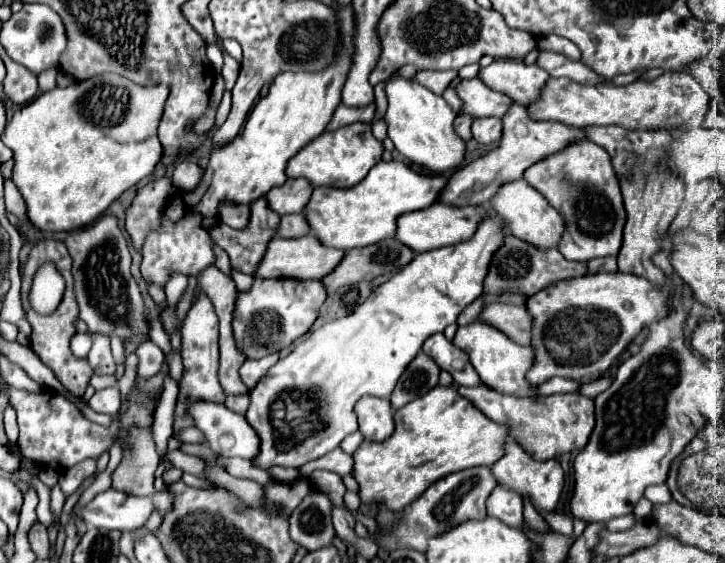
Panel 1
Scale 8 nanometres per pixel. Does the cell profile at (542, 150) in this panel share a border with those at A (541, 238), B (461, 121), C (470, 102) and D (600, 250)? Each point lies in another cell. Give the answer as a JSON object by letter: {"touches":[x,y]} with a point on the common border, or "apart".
{"A":{"touches":[500,188]},"B":"apart","C":{"touches":[508,110]},"D":{"touches":[550,154]}}

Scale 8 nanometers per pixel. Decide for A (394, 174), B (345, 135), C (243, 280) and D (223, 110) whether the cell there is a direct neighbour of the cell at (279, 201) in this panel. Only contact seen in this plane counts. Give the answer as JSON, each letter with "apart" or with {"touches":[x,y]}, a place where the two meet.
{"A":{"touches":[309,198]},"B":{"touches":[303,177]},"C":"apart","D":"apart"}

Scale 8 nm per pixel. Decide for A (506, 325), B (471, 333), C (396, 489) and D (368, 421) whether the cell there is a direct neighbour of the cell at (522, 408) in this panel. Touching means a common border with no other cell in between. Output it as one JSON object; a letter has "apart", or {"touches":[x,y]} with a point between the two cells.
{"A":"apart","B":{"touches":[508,393]},"C":{"touches":[484,413]},"D":"apart"}

